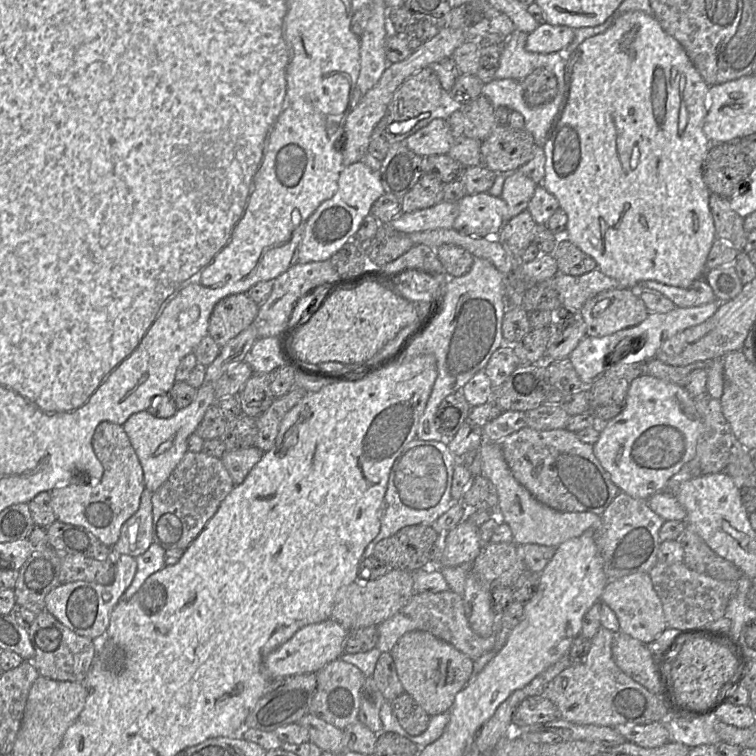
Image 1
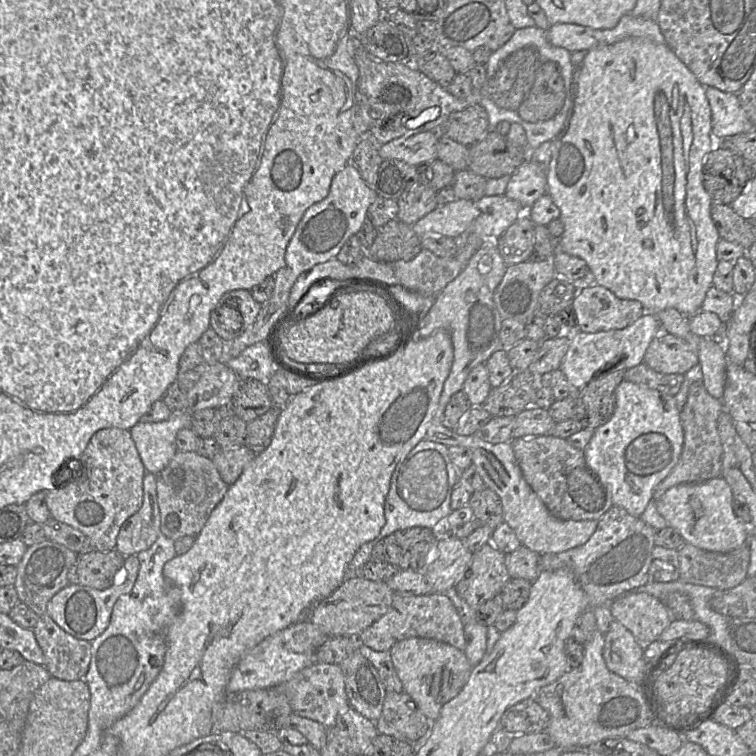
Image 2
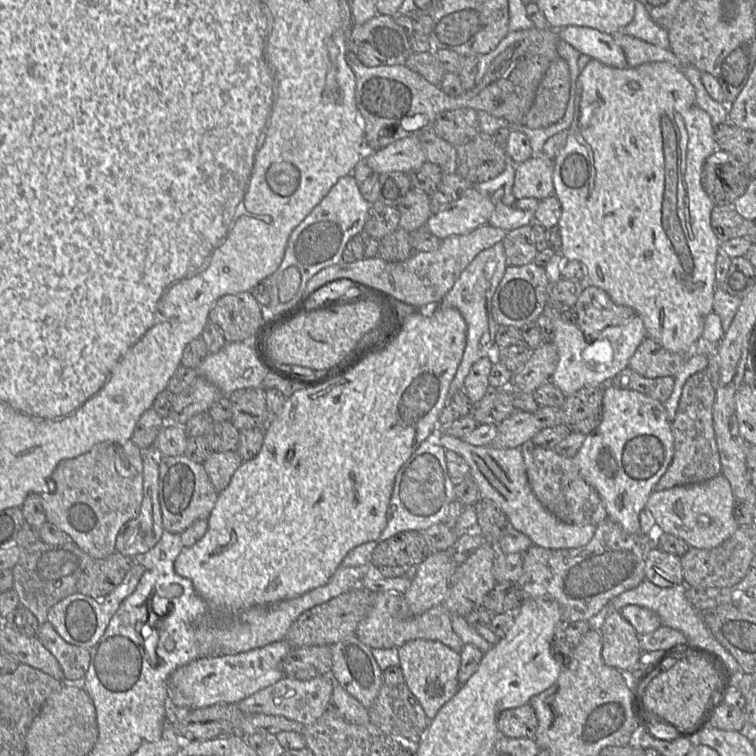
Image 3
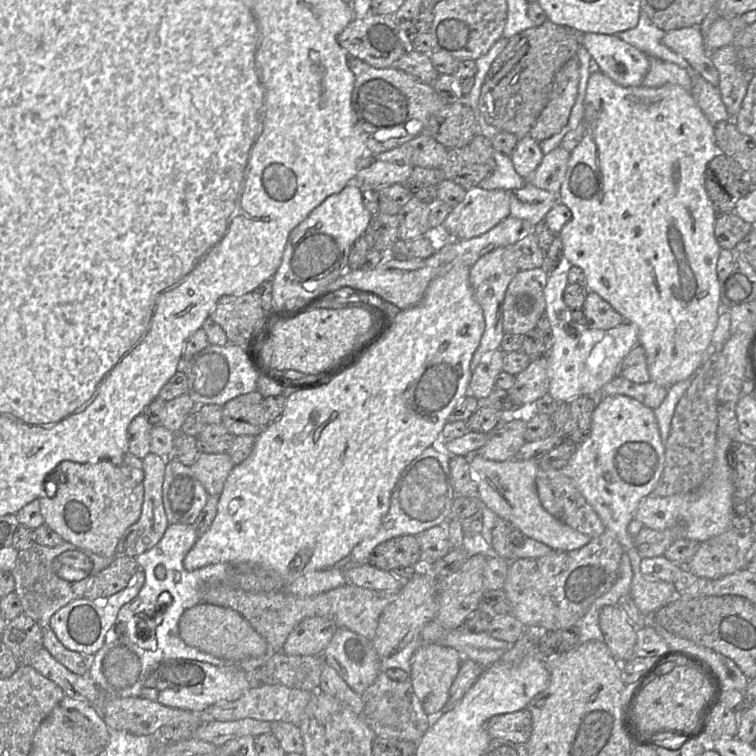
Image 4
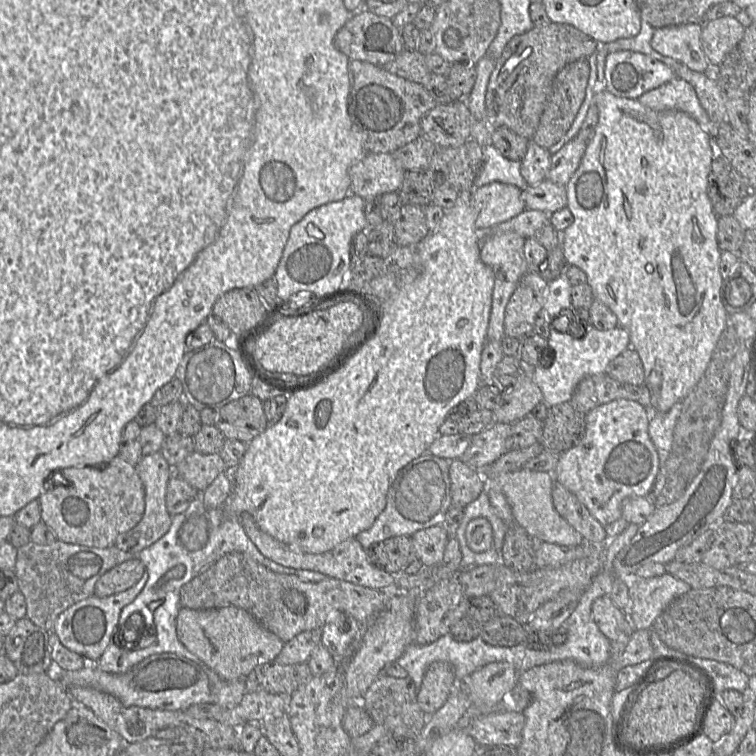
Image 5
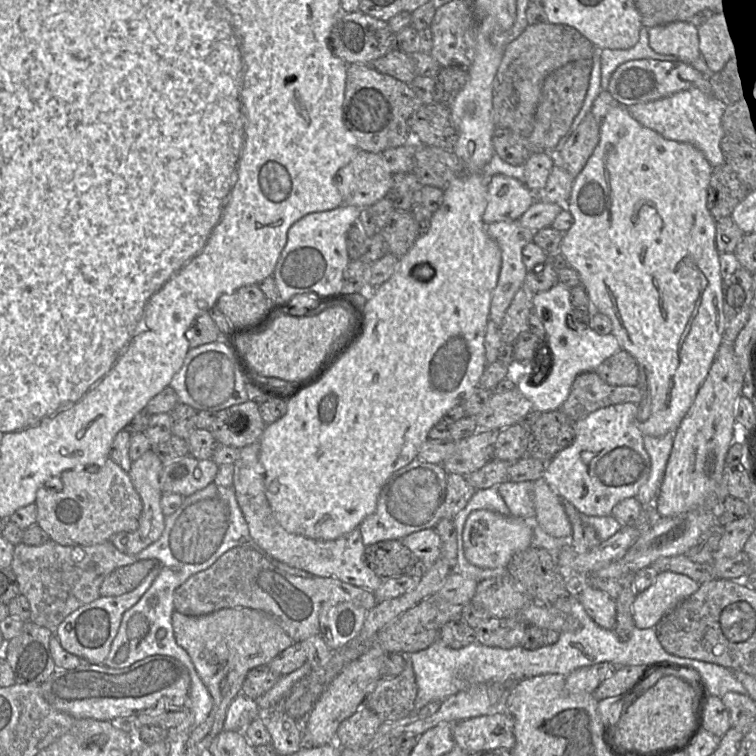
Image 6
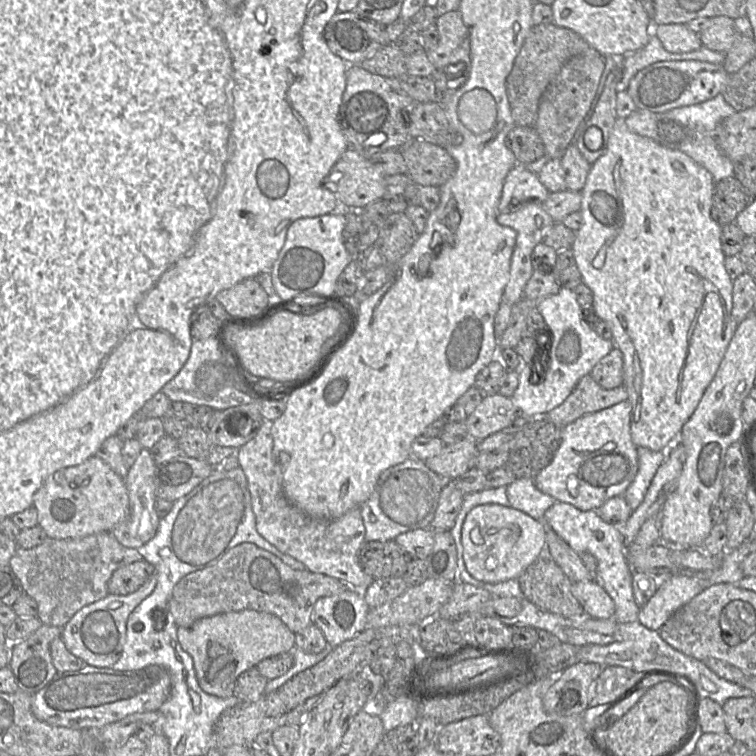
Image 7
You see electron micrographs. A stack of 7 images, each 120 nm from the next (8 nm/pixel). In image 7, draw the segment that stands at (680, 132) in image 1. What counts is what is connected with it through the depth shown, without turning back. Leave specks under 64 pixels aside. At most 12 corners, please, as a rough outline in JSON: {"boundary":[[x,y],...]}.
{"boundary":[[617,122],[571,250],[667,451],[736,326],[714,178]]}

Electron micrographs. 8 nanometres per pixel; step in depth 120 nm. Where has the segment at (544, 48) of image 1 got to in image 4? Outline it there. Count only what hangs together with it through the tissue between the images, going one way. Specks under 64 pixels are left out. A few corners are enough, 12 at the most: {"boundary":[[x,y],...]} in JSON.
{"boundary":[[617,35],[582,47],[621,86],[641,85],[649,57]]}

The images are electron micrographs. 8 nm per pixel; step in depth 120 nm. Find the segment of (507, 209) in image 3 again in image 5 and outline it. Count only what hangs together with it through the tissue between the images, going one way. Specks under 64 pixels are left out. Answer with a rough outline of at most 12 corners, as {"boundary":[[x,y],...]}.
{"boundary":[[545,179],[523,189],[526,209],[552,214],[566,207],[566,187]]}

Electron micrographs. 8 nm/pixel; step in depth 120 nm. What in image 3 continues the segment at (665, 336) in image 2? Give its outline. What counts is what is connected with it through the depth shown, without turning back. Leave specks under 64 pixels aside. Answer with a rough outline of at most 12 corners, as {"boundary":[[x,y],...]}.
{"boundary":[[646,337],[628,367],[646,378],[675,375],[689,354]]}

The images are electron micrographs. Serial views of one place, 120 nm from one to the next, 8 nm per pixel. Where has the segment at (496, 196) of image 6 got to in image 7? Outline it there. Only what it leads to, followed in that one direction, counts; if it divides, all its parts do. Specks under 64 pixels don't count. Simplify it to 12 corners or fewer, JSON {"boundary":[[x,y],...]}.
{"boundary":[[517,164],[504,180],[498,213],[543,204],[538,175]]}

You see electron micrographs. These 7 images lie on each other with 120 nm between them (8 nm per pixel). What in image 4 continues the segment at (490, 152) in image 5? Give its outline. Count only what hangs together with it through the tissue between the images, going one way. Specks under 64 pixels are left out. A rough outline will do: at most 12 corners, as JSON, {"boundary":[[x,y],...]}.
{"boundary":[[494,152],[496,168],[478,187],[518,190],[526,179],[509,155]]}

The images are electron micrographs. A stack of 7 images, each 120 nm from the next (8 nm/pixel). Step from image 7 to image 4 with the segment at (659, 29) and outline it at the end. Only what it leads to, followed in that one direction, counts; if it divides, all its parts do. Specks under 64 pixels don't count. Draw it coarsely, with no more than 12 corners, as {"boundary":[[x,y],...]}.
{"boundary":[[700,27],[664,33],[662,43],[683,57],[708,83],[719,74]]}

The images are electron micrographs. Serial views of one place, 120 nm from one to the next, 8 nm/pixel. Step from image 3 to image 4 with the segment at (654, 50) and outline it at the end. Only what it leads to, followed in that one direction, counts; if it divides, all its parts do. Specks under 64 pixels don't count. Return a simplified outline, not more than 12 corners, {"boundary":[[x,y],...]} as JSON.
{"boundary":[[649,57],[641,85],[677,84],[691,92],[686,69]]}

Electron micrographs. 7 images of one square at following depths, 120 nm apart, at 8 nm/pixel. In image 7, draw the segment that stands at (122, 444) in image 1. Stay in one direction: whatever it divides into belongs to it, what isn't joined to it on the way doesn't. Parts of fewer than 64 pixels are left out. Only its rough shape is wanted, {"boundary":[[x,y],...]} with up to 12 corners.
{"boundary":[[98,456],[33,496],[53,539],[111,531],[130,514],[125,480]]}

